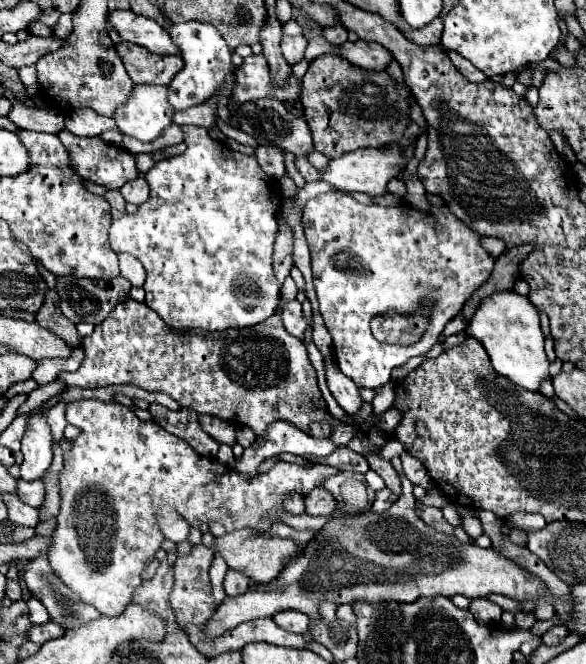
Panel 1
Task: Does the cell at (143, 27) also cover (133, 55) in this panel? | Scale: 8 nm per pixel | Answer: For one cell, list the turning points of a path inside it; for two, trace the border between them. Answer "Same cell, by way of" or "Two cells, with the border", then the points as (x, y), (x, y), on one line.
Two cells, with the border (123, 41), (131, 42), (132, 44), (141, 46), (143, 49), (149, 50), (151, 53), (154, 54), (180, 55)

